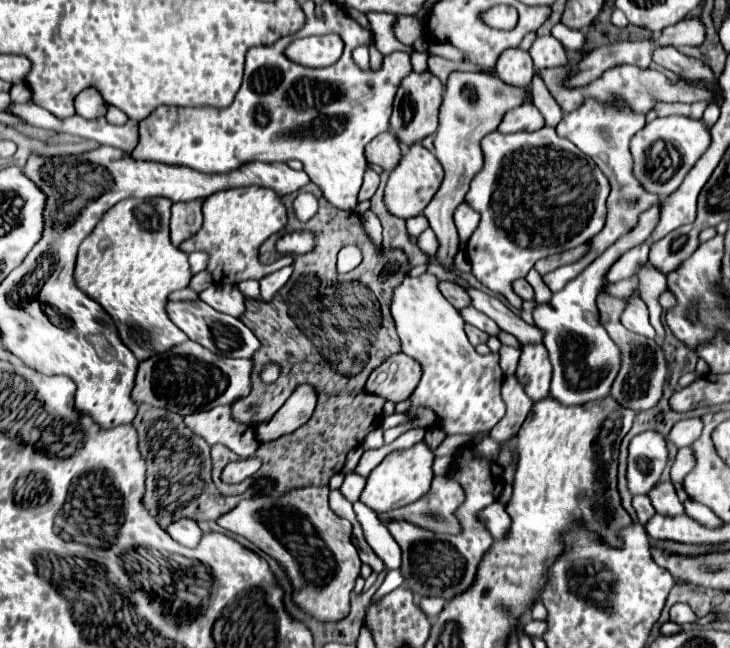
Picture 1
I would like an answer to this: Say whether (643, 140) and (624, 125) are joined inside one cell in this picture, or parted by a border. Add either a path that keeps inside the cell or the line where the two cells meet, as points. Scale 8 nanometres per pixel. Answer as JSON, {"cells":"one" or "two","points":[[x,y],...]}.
{"cells":"two","points":[[647,123],[644,129],[634,135],[630,143],[633,157],[633,174],[640,180],[641,186],[644,186],[646,191],[656,194],[659,200]]}

